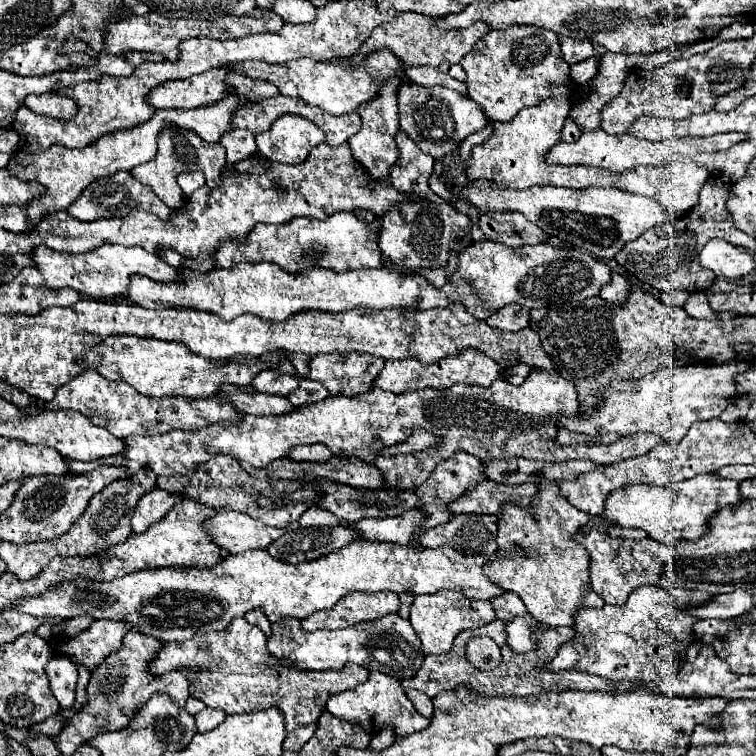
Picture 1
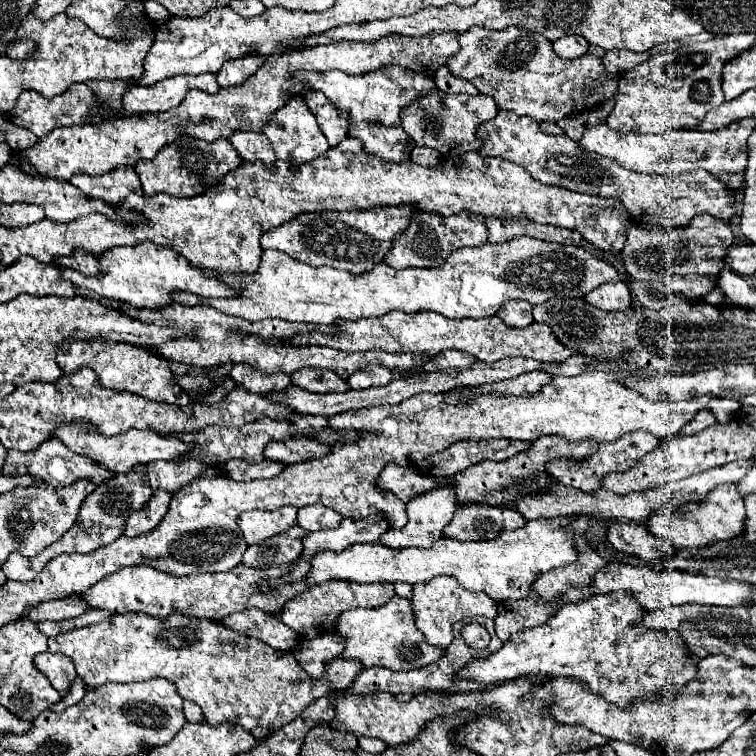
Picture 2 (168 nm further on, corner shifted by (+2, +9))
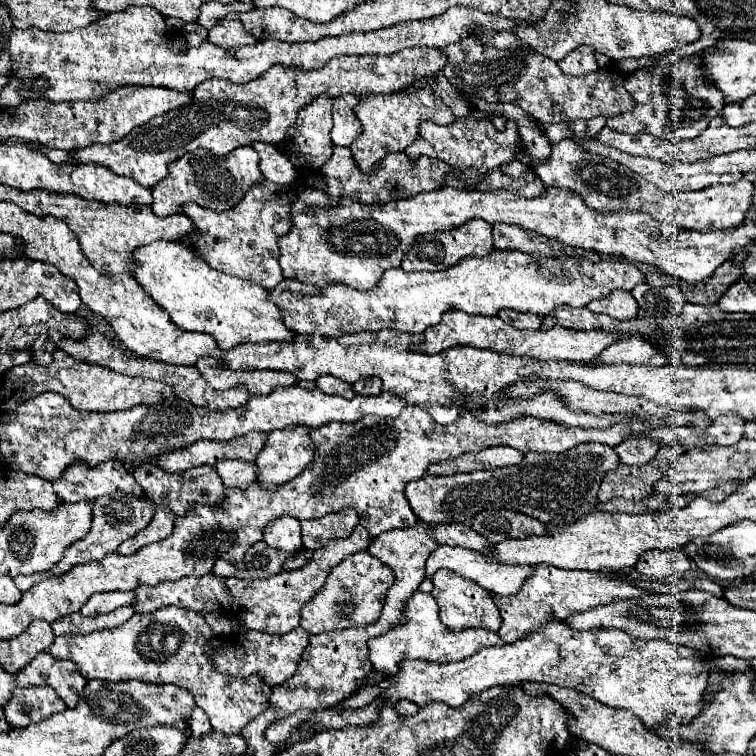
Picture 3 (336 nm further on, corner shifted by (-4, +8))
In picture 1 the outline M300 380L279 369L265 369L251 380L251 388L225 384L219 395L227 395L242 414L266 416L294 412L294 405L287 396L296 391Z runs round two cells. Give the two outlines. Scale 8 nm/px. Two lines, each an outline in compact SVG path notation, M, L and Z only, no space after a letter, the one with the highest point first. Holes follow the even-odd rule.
M265 369L256 374L251 380L251 389L258 393L273 396L290 396L296 391L300 380L294 375L283 373L279 369Z
M225 384L220 389L219 395L227 395L232 404L240 408L242 414L266 416L285 415L294 412L294 405L287 396L273 396L271 394L258 393L253 389L239 388L234 385Z

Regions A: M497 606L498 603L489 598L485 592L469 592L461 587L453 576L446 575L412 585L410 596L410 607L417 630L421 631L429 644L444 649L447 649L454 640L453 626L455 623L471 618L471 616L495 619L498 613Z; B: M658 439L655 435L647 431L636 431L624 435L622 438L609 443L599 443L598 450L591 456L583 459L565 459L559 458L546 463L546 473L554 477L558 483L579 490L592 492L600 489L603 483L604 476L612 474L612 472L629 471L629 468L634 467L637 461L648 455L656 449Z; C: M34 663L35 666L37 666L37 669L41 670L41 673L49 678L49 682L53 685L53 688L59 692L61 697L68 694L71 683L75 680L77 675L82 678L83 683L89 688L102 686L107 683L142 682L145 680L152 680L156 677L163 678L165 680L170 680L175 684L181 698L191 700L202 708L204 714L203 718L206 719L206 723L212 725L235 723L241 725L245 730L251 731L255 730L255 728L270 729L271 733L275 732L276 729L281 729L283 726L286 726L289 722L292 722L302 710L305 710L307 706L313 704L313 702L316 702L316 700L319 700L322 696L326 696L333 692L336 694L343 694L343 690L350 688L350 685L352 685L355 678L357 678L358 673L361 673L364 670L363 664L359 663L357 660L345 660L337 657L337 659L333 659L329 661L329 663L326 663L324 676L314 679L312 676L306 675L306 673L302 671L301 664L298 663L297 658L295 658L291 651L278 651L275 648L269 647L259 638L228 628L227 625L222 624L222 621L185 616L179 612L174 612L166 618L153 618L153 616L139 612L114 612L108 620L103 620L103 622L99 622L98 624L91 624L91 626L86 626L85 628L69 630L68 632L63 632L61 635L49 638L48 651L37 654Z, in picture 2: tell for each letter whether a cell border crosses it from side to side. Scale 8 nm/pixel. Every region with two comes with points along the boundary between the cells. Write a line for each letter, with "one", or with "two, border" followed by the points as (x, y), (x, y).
A: one
B: one
C: two, border (47, 651), (65, 655), (72, 662), (74, 670), (78, 674)

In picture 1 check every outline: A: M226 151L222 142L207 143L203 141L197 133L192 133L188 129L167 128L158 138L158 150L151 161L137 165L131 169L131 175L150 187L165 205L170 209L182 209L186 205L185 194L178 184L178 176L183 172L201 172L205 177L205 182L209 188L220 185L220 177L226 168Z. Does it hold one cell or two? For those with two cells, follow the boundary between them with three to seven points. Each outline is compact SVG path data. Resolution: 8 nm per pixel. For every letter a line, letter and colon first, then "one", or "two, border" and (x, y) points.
A: one

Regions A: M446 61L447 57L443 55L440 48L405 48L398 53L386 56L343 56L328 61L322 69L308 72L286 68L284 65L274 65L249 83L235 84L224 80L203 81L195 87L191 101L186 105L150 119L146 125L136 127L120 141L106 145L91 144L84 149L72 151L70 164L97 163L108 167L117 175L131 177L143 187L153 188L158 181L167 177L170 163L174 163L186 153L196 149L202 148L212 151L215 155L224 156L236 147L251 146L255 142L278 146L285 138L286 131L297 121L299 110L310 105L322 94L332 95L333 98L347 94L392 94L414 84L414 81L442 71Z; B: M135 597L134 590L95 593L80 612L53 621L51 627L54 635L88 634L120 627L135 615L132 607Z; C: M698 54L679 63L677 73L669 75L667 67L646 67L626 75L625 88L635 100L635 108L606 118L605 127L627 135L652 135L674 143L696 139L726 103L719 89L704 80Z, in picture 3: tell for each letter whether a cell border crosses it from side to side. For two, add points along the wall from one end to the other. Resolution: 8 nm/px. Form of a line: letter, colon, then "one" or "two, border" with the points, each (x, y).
A: one
B: two, border (131, 606), (119, 606), (108, 612), (93, 615), (85, 615), (79, 612)
C: one

